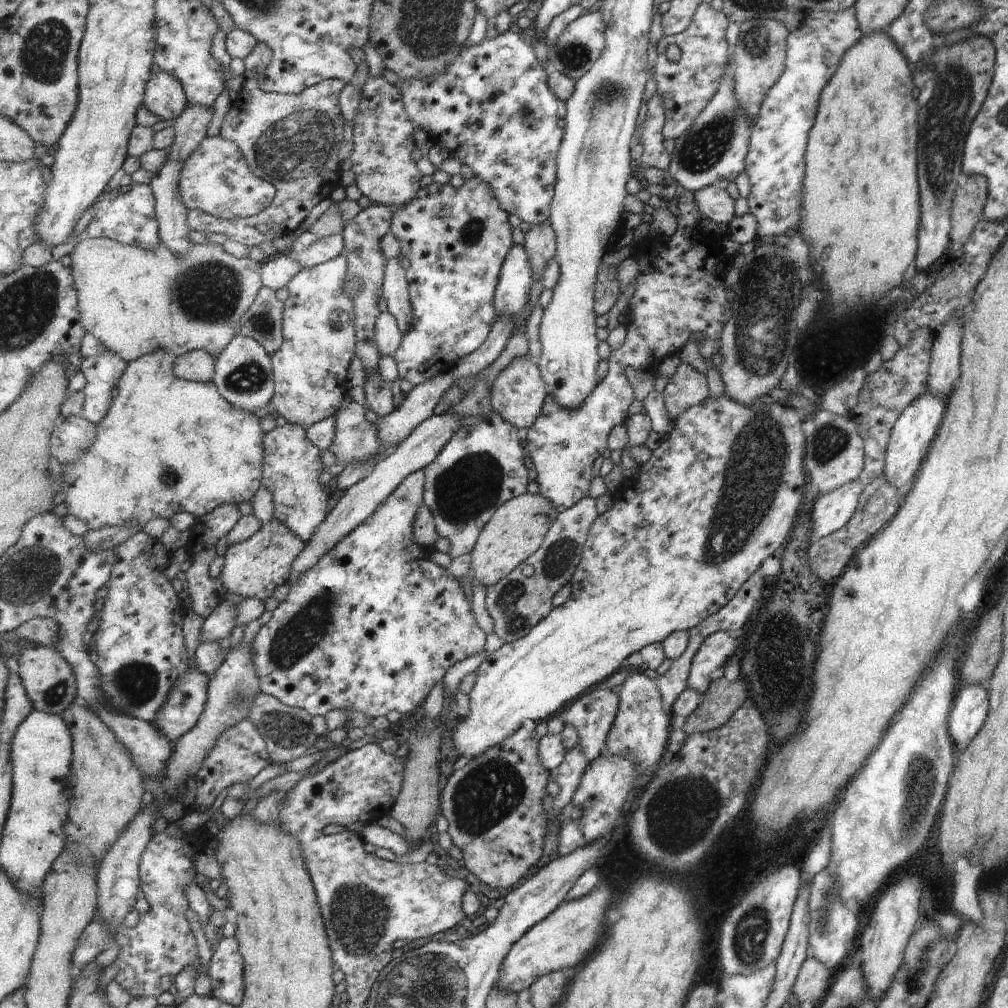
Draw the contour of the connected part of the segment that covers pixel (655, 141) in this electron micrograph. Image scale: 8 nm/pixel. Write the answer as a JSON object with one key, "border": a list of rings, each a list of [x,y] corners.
{"border":[[[655,93],[648,100],[647,106],[646,120],[640,130],[639,144],[643,147],[643,154],[639,159],[639,164],[643,167],[649,166],[667,171],[671,162],[671,155],[667,154],[665,144],[663,144],[662,133],[666,126],[665,102],[659,94]]]}

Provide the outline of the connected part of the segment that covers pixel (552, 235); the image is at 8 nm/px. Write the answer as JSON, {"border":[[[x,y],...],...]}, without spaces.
{"border":[[[550,220],[533,225],[531,231],[526,234],[523,246],[534,271],[534,280],[541,281],[549,260],[556,259],[557,236]]]}

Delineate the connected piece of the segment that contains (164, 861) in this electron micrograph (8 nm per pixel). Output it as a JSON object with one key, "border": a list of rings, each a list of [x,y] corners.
{"border":[[[199,830],[189,832],[181,838],[171,838],[167,832],[156,834],[151,840],[150,846],[147,846],[146,852],[142,855],[140,862],[140,890],[144,893],[146,901],[150,908],[145,914],[140,914],[139,922],[132,928],[122,928],[115,936],[120,950],[114,964],[119,968],[115,976],[115,981],[121,985],[121,988],[129,993],[131,999],[141,997],[159,998],[165,992],[169,993],[171,986],[177,978],[177,974],[185,968],[186,965],[193,965],[196,969],[195,976],[195,994],[201,997],[212,996],[213,987],[209,972],[203,972],[203,966],[200,964],[199,952],[197,952],[197,940],[189,928],[189,922],[185,918],[185,912],[190,908],[190,901],[186,896],[186,891],[197,882],[197,868],[195,862],[199,854],[207,846],[212,846],[213,838],[207,831]]]}

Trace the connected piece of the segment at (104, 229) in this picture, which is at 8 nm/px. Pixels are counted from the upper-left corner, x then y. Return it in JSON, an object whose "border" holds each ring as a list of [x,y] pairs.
{"border":[[[135,185],[127,192],[120,191],[121,186],[109,186],[104,194],[96,201],[95,215],[86,229],[89,237],[106,237],[109,239],[117,240],[127,245],[136,245],[145,249],[153,249],[159,245],[160,238],[160,225],[158,216],[156,215],[156,203],[154,191],[150,185]]]}

